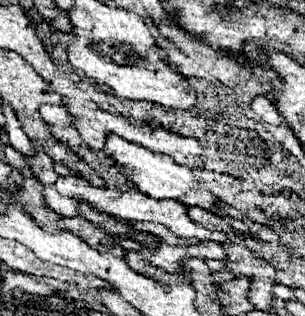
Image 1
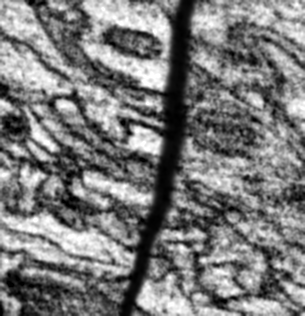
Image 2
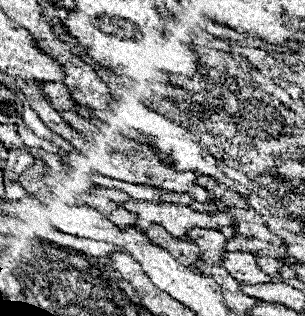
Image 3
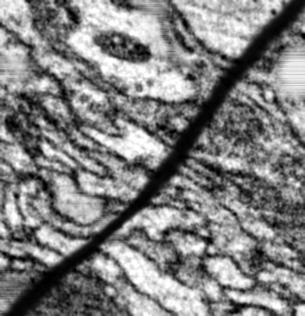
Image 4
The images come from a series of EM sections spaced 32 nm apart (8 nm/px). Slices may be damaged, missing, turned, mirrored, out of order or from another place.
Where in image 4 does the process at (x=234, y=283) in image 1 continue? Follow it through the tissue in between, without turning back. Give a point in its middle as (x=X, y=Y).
(x=224, y=271)

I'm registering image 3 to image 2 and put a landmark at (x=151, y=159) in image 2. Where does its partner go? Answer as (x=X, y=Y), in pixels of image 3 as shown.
(x=139, y=136)

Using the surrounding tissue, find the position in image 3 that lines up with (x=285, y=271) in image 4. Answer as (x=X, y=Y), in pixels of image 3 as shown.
(x=300, y=268)

